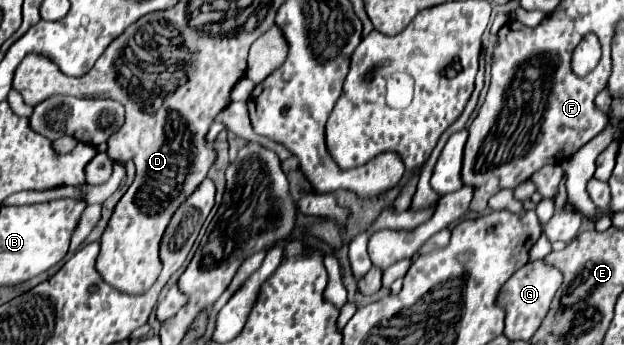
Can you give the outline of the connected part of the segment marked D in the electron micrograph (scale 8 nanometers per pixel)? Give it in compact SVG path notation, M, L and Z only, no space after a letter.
M146 16L138 22L113 40L96 60L94 68L80 78L64 76L46 56L26 56L16 70L16 90L30 106L50 96L66 94L78 98L110 98L126 108L126 122L108 138L107 154L113 162L132 160L136 164L136 180L112 212L100 238L102 250L96 264L102 278L126 294L144 294L158 280L162 272L158 258L160 238L176 206L184 202L186 194L196 190L216 158L214 150L206 148L204 136L216 114L230 104L230 90L244 76L248 48L258 38L258 32L252 32L218 38L218 44L204 42L204 56L182 60L182 78L176 88L164 96L164 104L156 104L156 86L144 68L146 60L136 58L136 52L130 50L134 36L144 32L144 24L152 24L154 20Z

